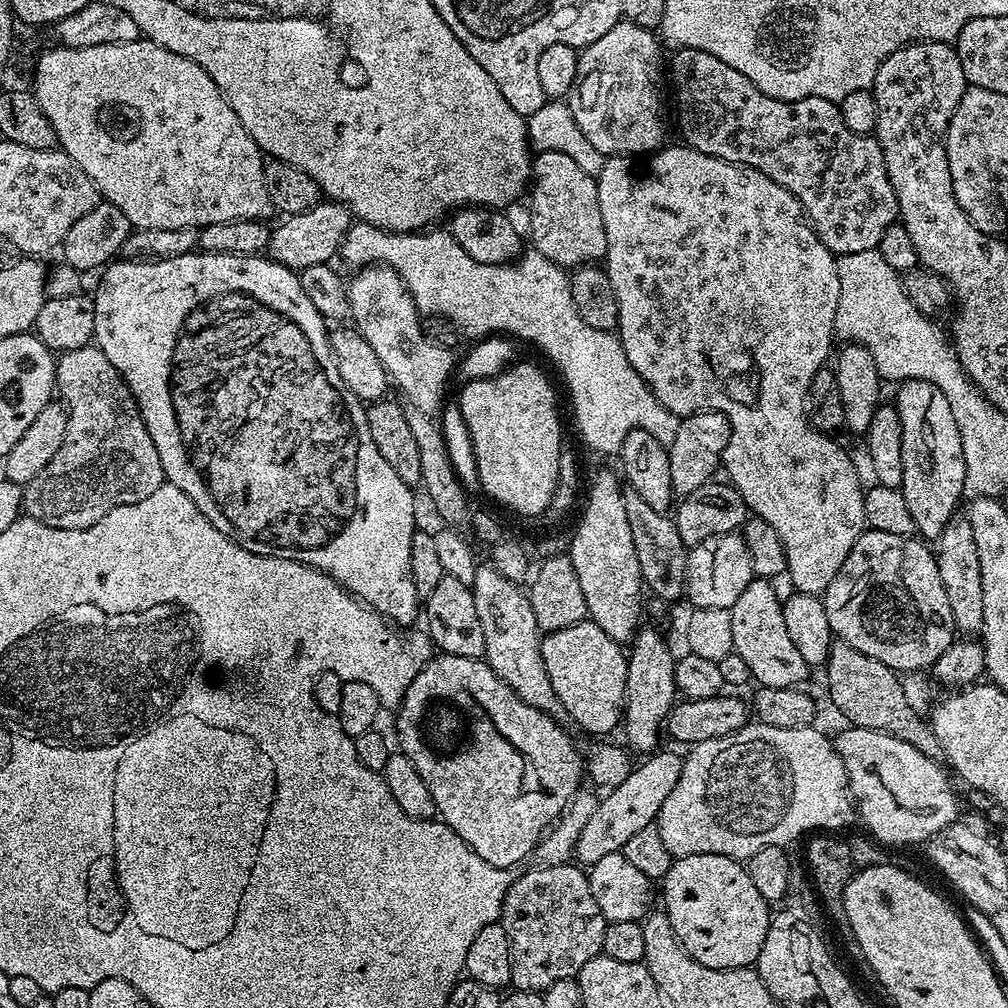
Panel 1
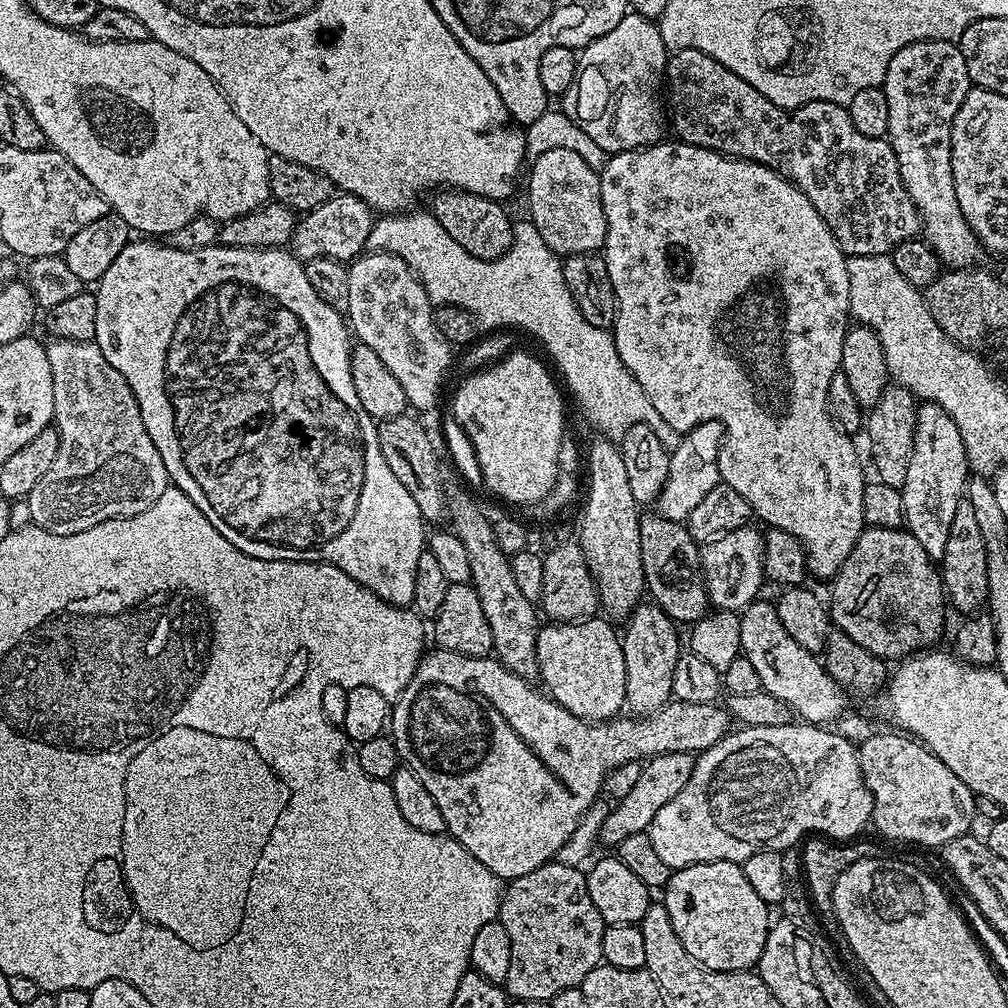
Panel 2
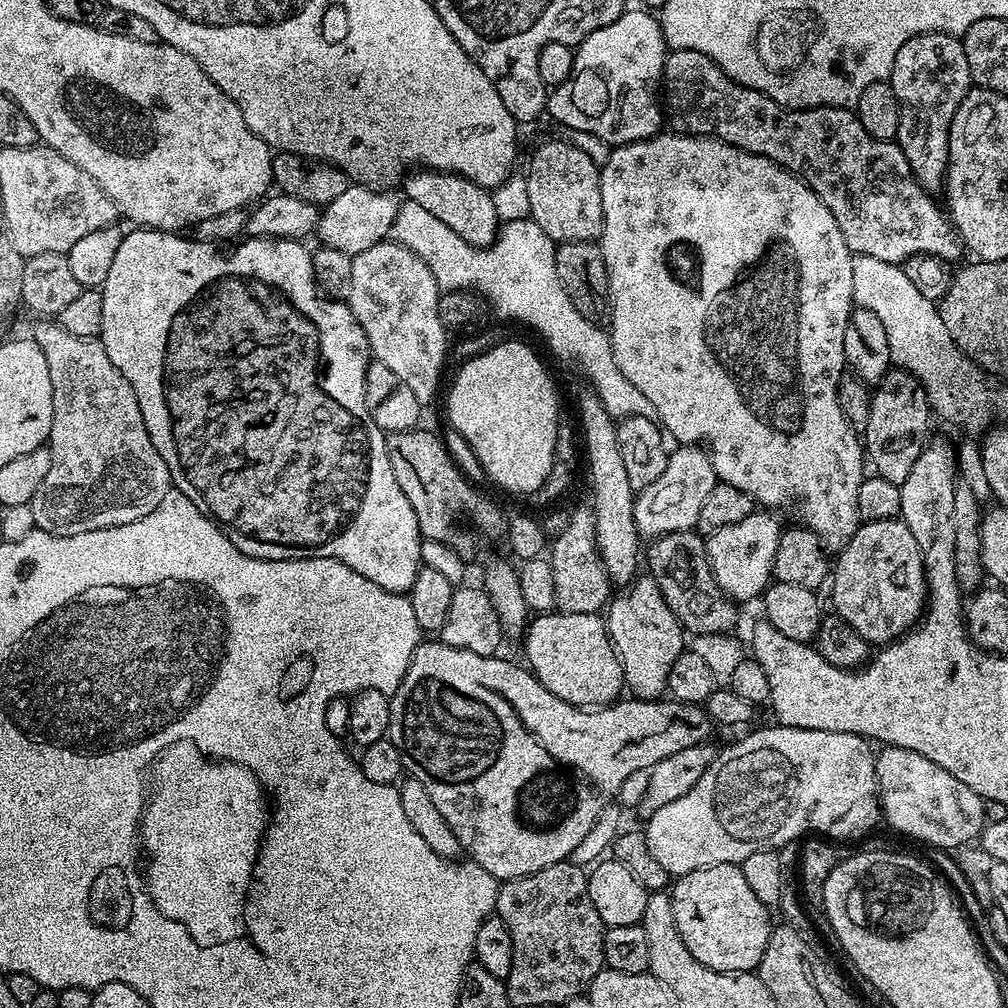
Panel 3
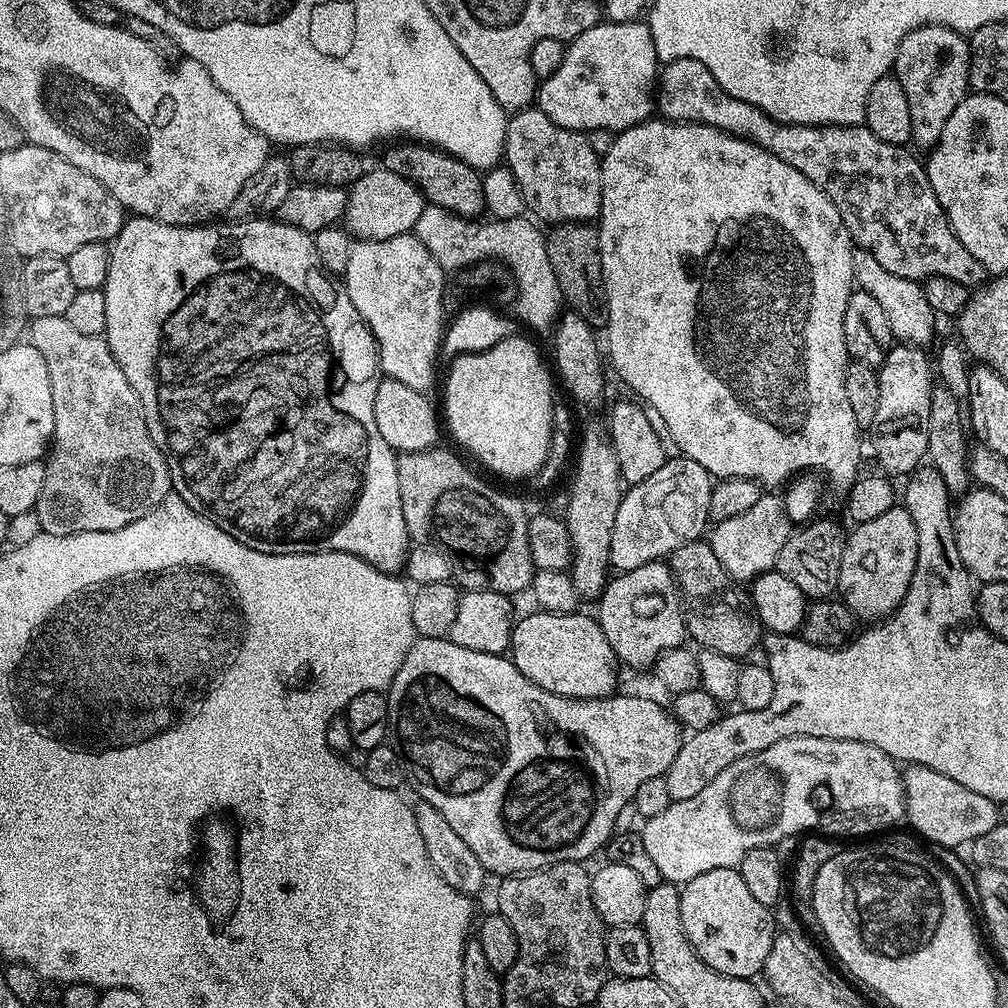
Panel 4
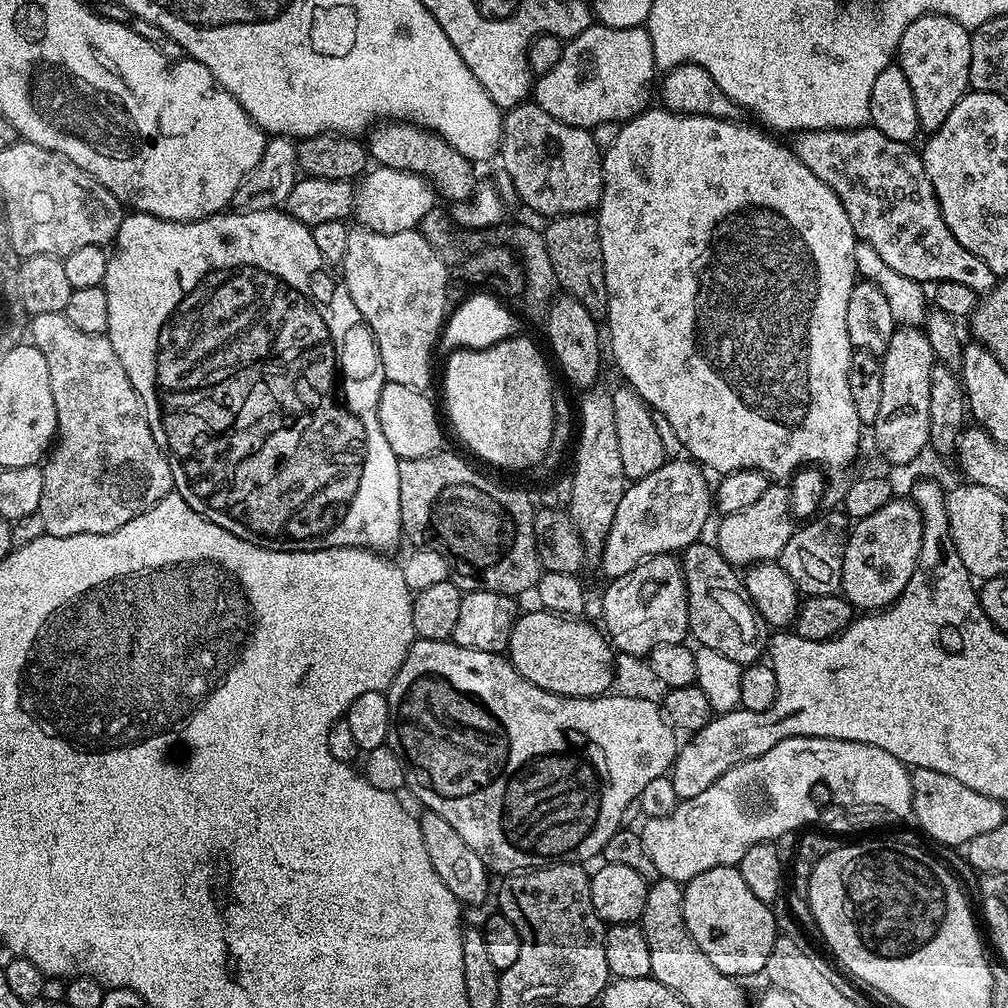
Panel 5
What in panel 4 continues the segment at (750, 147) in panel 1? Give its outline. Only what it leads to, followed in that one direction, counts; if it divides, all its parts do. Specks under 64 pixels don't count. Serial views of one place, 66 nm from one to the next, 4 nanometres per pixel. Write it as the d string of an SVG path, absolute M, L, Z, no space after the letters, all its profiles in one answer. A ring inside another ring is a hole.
M678 58L668 60L658 72L658 112L665 120L677 124L709 124L726 132L757 144L770 154L782 158L786 166L794 166L798 174L806 174L830 202L838 210L846 230L853 241L863 251L872 252L874 258L890 274L898 274L907 280L917 282L933 276L944 276L965 286L977 285L984 277L984 267L977 262L958 242L938 198L934 194L934 186L930 186L927 167L920 164L907 151L907 147L890 142L882 142L864 124L848 123L800 123L788 124L776 120L769 112L764 112L758 105L750 101L736 98L722 88L700 60L694 58Z

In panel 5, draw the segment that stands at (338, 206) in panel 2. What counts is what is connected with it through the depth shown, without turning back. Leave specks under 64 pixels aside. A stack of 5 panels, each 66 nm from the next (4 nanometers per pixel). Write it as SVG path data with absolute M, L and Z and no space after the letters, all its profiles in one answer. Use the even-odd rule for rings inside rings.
M373 167L355 185L354 191L356 194L355 223L378 234L398 234L402 230L419 229L423 219L438 204L436 189L423 176L406 170Z

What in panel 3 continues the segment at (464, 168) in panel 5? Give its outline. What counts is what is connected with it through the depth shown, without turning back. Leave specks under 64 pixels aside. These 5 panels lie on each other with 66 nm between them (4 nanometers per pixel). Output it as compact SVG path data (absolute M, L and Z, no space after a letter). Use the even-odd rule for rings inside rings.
M435 170L409 171L402 182L403 188L403 195L409 201L418 203L427 213L434 214L435 218L450 226L450 229L470 246L488 248L495 243L502 221L495 210L494 196L489 189L453 172Z

